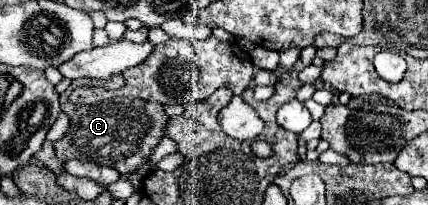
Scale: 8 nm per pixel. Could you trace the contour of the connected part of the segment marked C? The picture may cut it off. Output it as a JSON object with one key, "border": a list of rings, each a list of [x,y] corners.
{"border":[[[84,78],[72,81],[65,92],[60,94],[60,106],[62,112],[70,118],[68,132],[54,144],[56,158],[66,164],[68,160],[88,160],[94,164],[116,168],[122,176],[136,172],[138,166],[142,166],[150,154],[152,148],[160,142],[164,128],[168,124],[168,116],[162,108],[162,104],[146,102],[146,100],[132,100],[132,98],[116,98],[110,102],[94,104],[94,106],[76,106],[68,100],[70,92],[78,86],[86,84],[101,86],[101,82],[95,79]]]}

